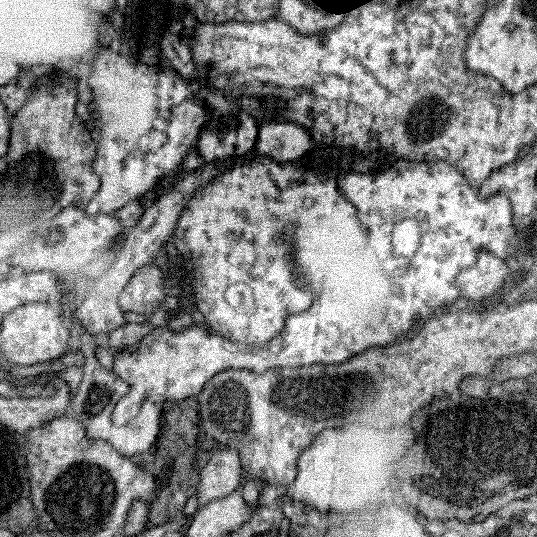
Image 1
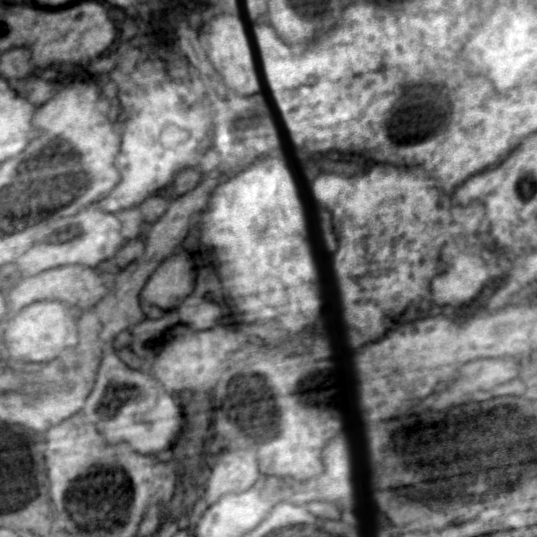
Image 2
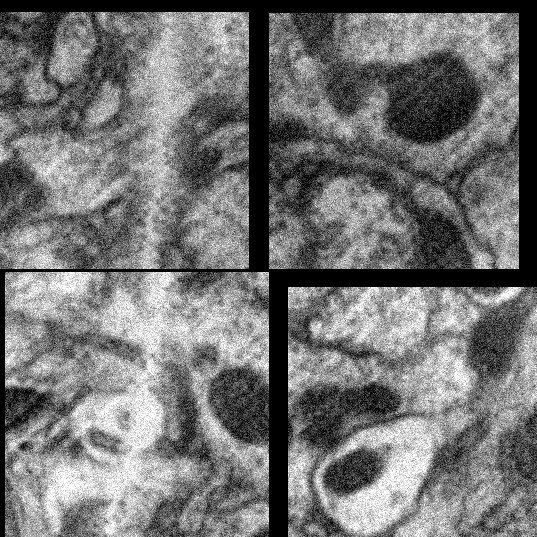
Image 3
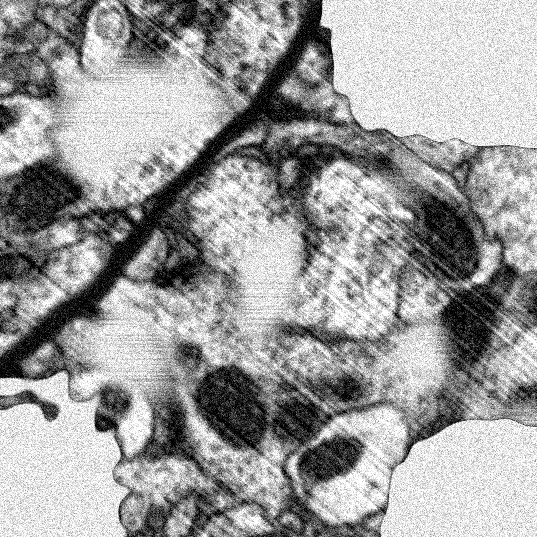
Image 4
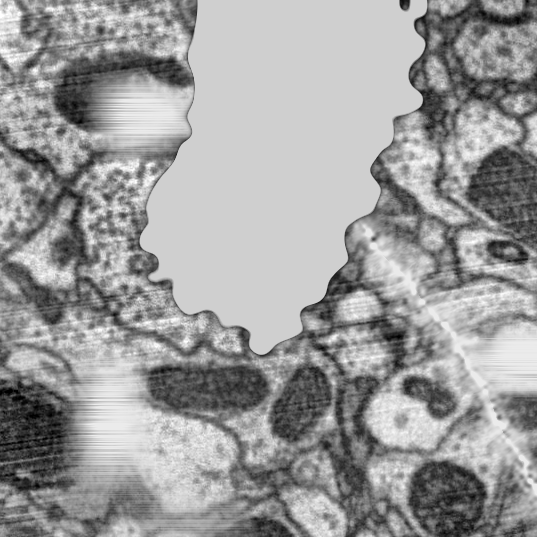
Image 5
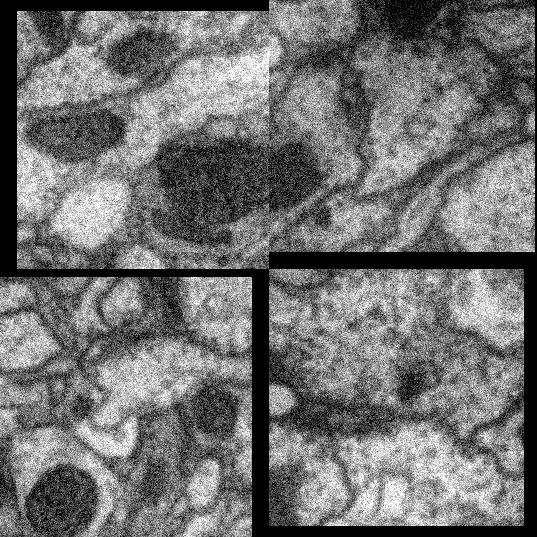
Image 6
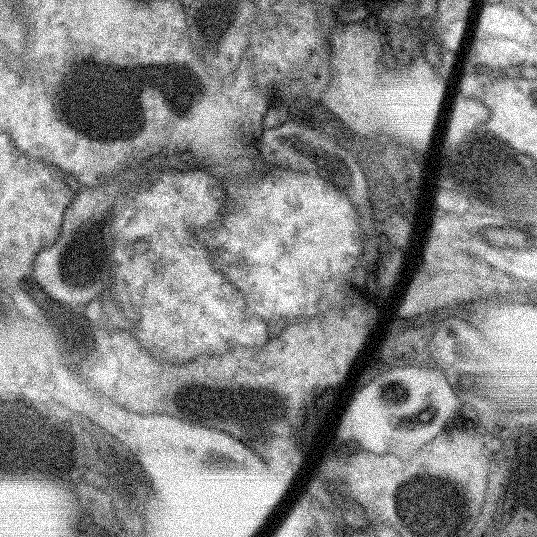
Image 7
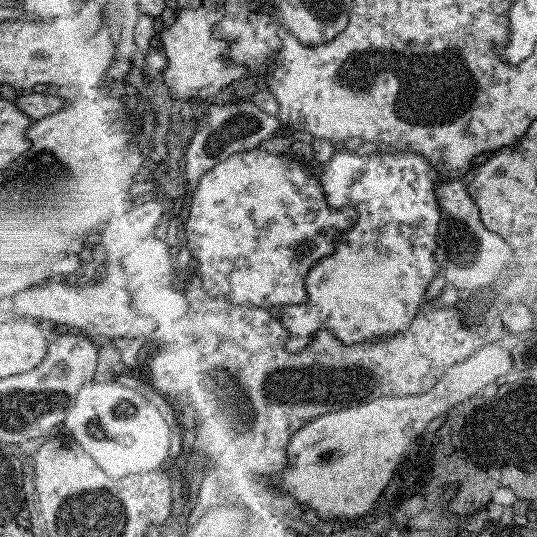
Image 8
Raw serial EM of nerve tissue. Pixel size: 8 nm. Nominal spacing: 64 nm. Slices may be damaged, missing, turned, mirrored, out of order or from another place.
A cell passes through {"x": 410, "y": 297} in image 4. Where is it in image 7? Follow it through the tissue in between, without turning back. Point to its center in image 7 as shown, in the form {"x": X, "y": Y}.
{"x": 101, "y": 314}

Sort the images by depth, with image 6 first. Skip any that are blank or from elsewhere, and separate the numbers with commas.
6, 1, 2, 5, 8, 7, 3, 4

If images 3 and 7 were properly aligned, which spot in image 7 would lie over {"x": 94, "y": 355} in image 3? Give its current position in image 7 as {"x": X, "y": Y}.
{"x": 425, "y": 333}

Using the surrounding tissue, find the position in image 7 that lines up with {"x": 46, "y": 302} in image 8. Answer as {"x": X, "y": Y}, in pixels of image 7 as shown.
{"x": 473, "y": 283}

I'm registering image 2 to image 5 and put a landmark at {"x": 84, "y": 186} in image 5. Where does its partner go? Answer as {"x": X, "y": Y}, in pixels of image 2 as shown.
{"x": 423, "y": 200}

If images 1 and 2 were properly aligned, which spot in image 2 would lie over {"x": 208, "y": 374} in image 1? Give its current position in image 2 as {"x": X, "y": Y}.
{"x": 232, "y": 369}

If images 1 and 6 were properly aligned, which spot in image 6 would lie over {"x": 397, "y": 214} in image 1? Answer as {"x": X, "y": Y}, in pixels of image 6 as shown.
{"x": 384, "y": 471}

